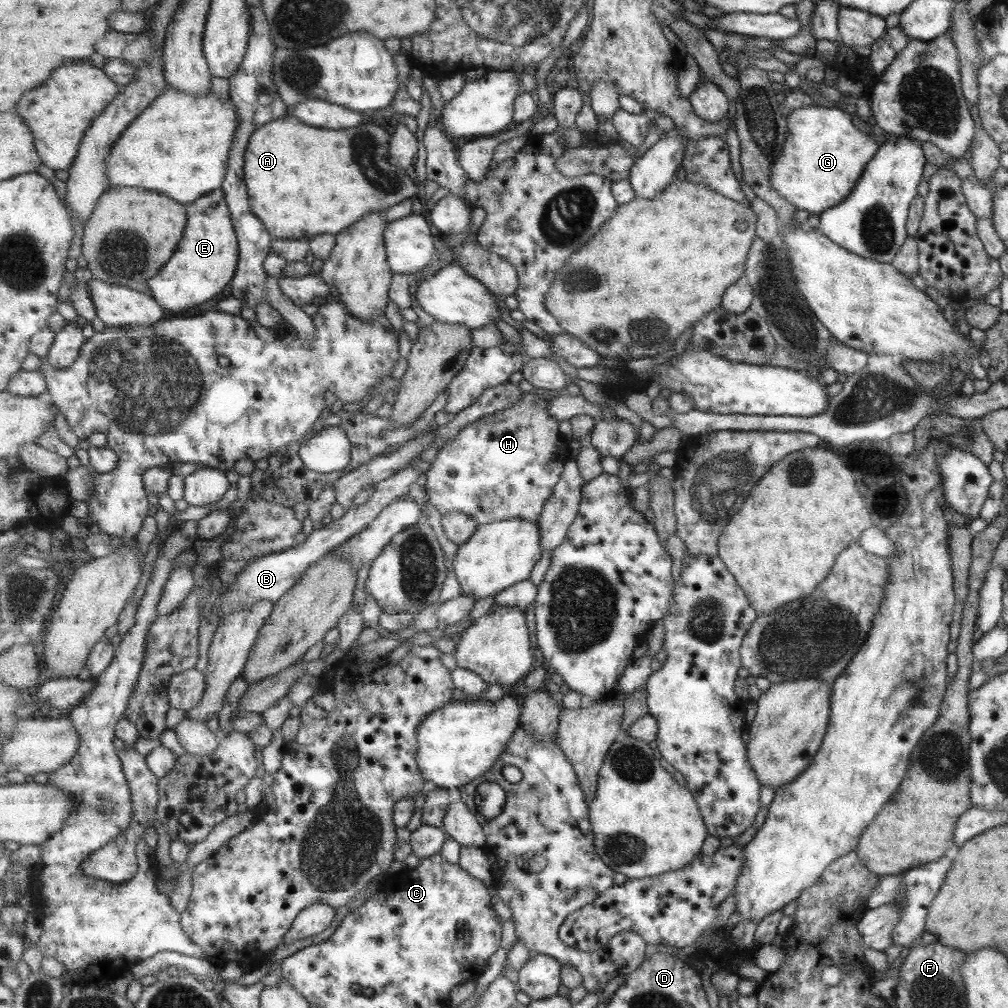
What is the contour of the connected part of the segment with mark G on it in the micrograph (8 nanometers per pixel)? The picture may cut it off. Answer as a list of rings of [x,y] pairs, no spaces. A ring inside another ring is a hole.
[[[801,107],[787,116],[786,122],[783,148],[769,168],[770,188],[796,210],[804,210],[808,215],[839,205],[855,188],[866,162],[880,145],[871,133],[837,107]]]

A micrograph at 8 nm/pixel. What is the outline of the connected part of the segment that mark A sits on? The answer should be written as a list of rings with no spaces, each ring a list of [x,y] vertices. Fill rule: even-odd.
[[[279,118],[275,122],[269,122],[261,128],[257,128],[257,132],[253,134],[249,147],[245,153],[245,183],[248,187],[249,200],[253,212],[264,222],[267,230],[272,234],[274,240],[310,240],[319,236],[319,234],[331,233],[338,235],[342,230],[348,229],[352,224],[360,221],[361,218],[367,217],[368,214],[377,213],[378,210],[391,208],[407,198],[413,198],[421,194],[421,188],[418,186],[413,173],[403,173],[399,169],[389,164],[389,140],[391,136],[375,124],[361,124],[357,128],[349,128],[349,130],[325,130],[325,128],[315,128],[315,126],[307,126],[297,118]]]

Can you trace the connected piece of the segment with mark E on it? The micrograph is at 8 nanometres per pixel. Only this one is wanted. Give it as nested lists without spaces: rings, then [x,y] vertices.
[[[213,190],[186,206],[188,225],[175,256],[157,278],[146,282],[152,297],[166,311],[189,310],[213,300],[235,278],[240,261],[240,243],[224,190]]]

